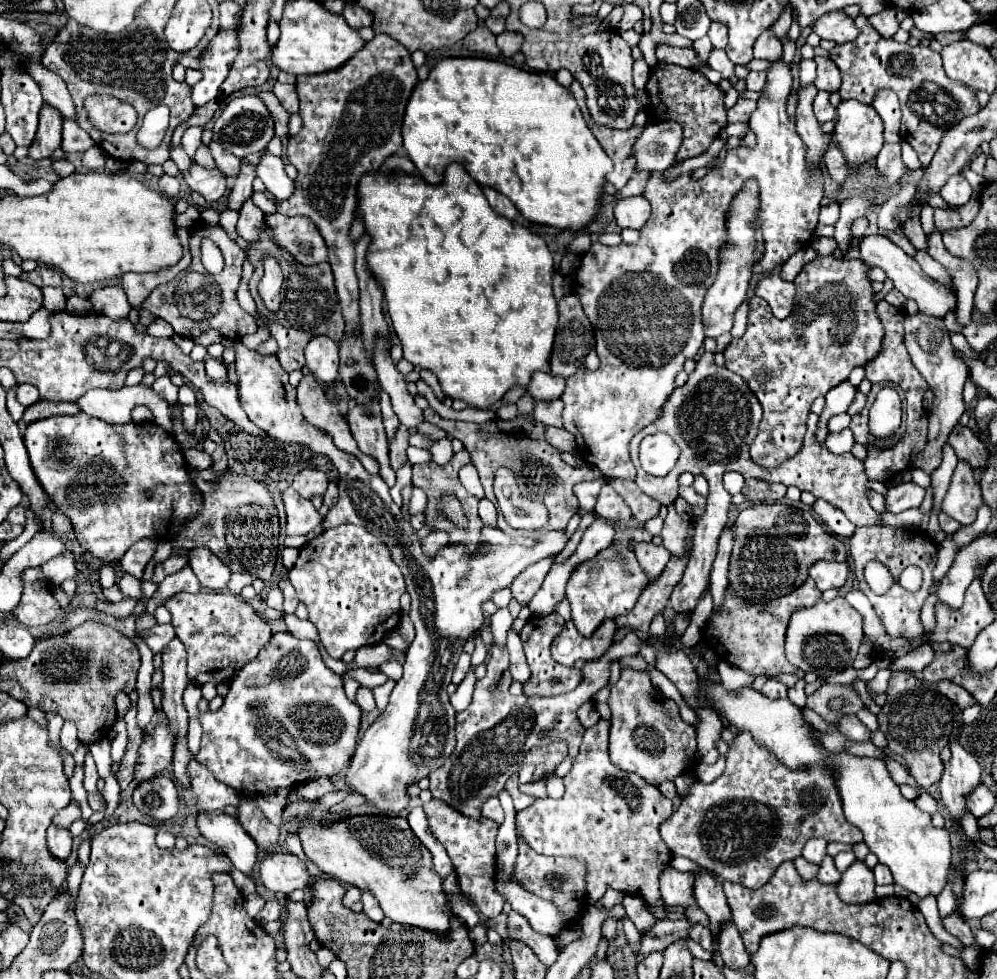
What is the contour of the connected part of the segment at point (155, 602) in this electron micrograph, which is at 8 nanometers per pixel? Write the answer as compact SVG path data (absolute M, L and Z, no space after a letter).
M184 565L178 573L168 575L158 585L158 593L146 601L146 611L154 613L154 609L166 601L166 597L172 597L174 593L180 593L180 591L186 591L186 593L198 593L200 591L200 581L194 575L190 565Z

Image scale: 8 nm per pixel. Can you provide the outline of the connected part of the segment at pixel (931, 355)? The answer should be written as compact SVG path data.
M904 313L904 343L906 343L906 349L910 353L910 359L912 363L916 365L916 369L922 373L922 377L926 379L926 383L930 385L930 389L934 391L934 405L928 413L928 421L930 421L930 429L928 429L928 445L926 449L918 455L918 461L914 463L918 469L926 471L926 473L932 473L940 461L942 461L942 445L946 443L946 437L950 433L950 429L956 425L956 421L962 417L966 405L962 401L962 389L964 389L964 383L968 379L968 367L966 363L958 357L954 345L950 343L950 331L946 329L944 321L940 317L934 317L934 315L926 315L926 313L916 313L916 315L910 315L910 313Z

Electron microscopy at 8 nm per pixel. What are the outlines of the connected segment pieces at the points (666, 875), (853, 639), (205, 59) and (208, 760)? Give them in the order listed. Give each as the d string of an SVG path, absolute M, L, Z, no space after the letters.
M666 867L660 877L660 893L666 905L686 907L688 919L692 923L700 923L708 927L708 917L706 913L702 913L702 909L696 905L694 899L694 881L696 881L694 873L682 873L676 871L674 867Z
M836 597L832 601L820 599L812 607L794 611L786 631L786 657L794 667L802 671L812 671L816 675L828 677L852 667L852 661L860 647L860 639L862 615L844 597Z
M238 27L228 33L218 33L212 39L206 53L200 57L202 61L200 71L204 77L200 83L192 87L192 103L196 107L212 101L218 95L222 81L228 77L230 65L234 57L238 55L238 35L236 33L238 33Z
M278 631L260 649L254 661L248 661L230 681L230 693L224 705L214 713L202 713L197 708L201 686L190 683L183 693L189 716L198 716L204 733L194 759L204 765L218 781L240 793L264 793L278 787L294 787L302 781L322 775L336 775L354 755L360 729L360 707L350 703L344 693L342 677L326 667L314 641L296 639L288 631Z

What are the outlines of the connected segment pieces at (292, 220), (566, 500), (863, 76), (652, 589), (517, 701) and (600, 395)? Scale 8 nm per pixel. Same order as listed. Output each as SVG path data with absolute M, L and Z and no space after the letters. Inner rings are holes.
M280 213L266 215L266 225L274 229L274 239L302 265L326 261L326 243L308 217L286 217Z
M428 407L424 411L424 419L440 429L444 429L448 435L460 439L464 443L464 449L470 453L474 467L480 473L480 481L484 485L486 497L490 501L494 501L494 493L492 493L492 483L494 483L494 473L500 467L508 467L514 471L516 481L520 481L520 493L528 499L534 501L542 501L548 509L548 517L572 517L576 513L576 495L574 495L574 485L580 481L592 481L594 479L594 471L592 467L584 465L582 469L570 467L568 463L562 461L558 449L554 449L546 439L544 439L544 431L546 425L542 425L540 421L536 421L530 415L522 415L518 413L512 421L504 421L504 419L492 419L486 421L482 425L478 423L464 423L464 421L450 421L440 417L432 407Z
M858 15L854 19L854 25L858 27L860 35L854 41L836 45L830 51L830 59L842 73L840 97L856 99L860 103L872 103L882 89L894 91L902 107L902 139L914 147L922 167L930 165L940 145L942 133L958 125L964 115L974 115L980 111L976 93L972 89L966 89L966 85L962 85L960 81L948 79L942 67L940 53L932 51L930 47L910 47L894 39L884 39L864 15Z
M672 557L670 563L666 565L666 569L662 571L662 575L658 579L654 579L642 591L642 597L638 599L638 605L634 607L634 611L628 613L626 617L616 617L614 623L618 627L630 627L630 629L640 631L640 635L646 635L650 621L656 615L660 615L664 611L664 607L668 605L668 597L684 573L686 561L688 561L688 557L684 557L684 559Z
M630 631L624 637L624 641L614 643L600 661L592 661L584 665L582 673L586 677L582 685L558 697L510 695L508 687L512 683L512 677L508 673L508 653L506 649L500 649L498 645L494 645L492 659L486 665L488 667L486 677L476 681L472 703L462 713L456 713L456 749L442 767L430 773L432 795L436 799L446 801L448 805L452 805L454 809L458 809L468 817L480 817L482 803L488 797L498 795L506 779L520 769L524 755L534 745L542 745L550 737L572 741L572 761L574 761L574 757L578 755L582 733L584 733L584 727L576 717L578 707L590 701L596 691L606 687L610 677L610 661L626 655L636 655L640 651L640 641L642 639L634 631ZM544 731L548 735L542 735Z
M784 59L770 61L766 71L766 85L760 91L758 109L750 117L750 129L756 135L754 149L732 149L728 151L724 163L708 173L700 181L690 181L690 175L682 175L672 183L662 183L662 173L652 173L648 187L644 189L646 199L652 205L650 219L642 227L642 237L638 243L620 243L616 247L602 245L600 241L582 255L582 263L574 275L572 293L580 299L586 317L590 319L596 335L596 353L600 357L600 367L596 371L580 369L566 379L566 389L562 393L564 411L562 421L576 437L576 453L592 467L600 469L610 479L634 479L636 469L630 461L628 443L636 431L650 425L664 401L674 391L674 377L682 369L684 361L694 357L704 341L702 327L702 299L708 287L714 283L718 267L718 251L726 241L724 211L728 209L732 197L742 189L742 183L756 177L760 183L760 225L764 233L766 253L754 267L754 273L768 273L776 265L782 265L798 249L806 247L818 225L820 201L824 197L824 173L818 167L810 167L806 161L806 145L800 141L794 119L786 115L786 99L792 93L792 75Z

